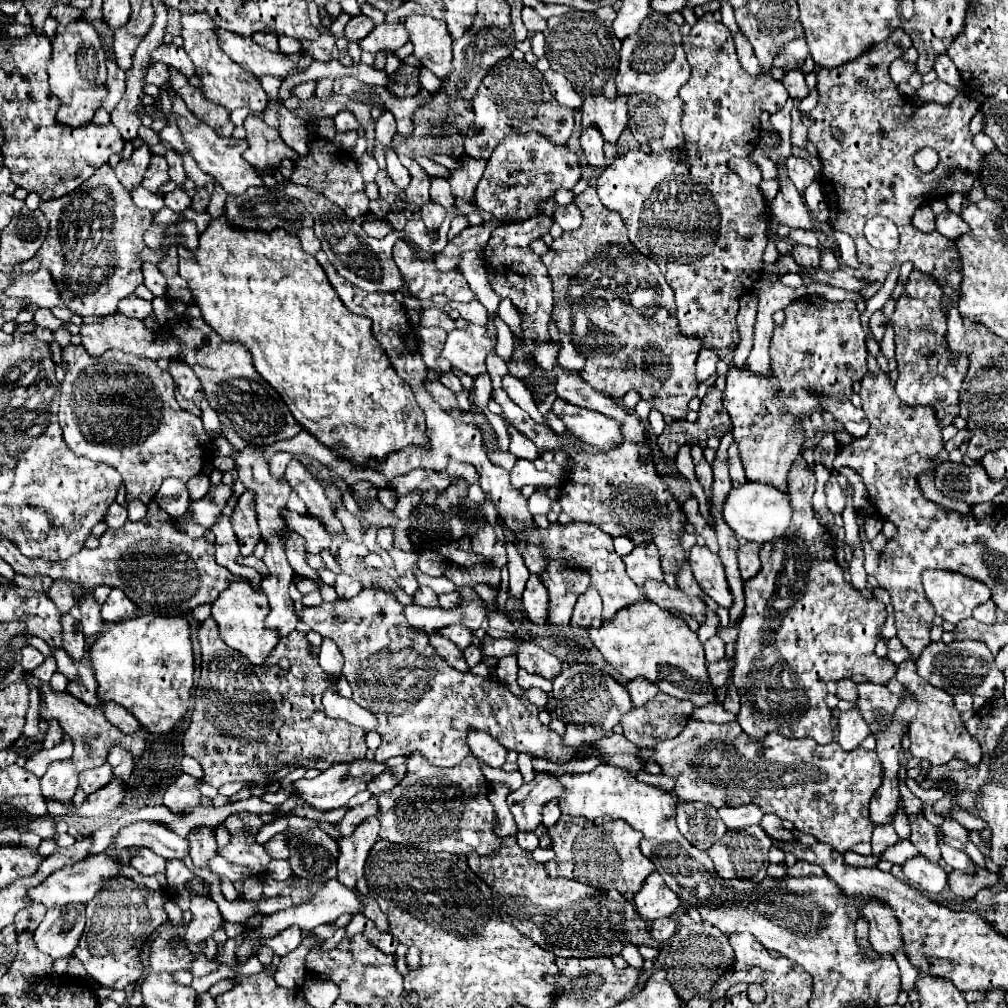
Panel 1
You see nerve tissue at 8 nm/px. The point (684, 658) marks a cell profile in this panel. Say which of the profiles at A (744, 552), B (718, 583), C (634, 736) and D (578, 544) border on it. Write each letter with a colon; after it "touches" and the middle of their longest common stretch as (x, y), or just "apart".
A: apart
B: apart
C: touches (678, 698)
D: touches (622, 607)

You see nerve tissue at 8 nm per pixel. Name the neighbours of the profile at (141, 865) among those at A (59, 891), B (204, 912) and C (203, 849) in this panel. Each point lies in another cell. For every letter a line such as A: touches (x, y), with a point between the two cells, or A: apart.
A: touches (129, 856)
B: apart
C: apart

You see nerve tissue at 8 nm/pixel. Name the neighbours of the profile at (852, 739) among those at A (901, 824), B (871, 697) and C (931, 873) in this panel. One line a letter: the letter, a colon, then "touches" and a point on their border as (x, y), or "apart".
A: apart
B: touches (863, 718)
C: apart

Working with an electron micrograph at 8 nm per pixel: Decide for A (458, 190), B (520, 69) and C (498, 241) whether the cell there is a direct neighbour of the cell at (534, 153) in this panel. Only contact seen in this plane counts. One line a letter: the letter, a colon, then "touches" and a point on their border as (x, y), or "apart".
A: touches (478, 181)
B: touches (525, 132)
C: touches (522, 221)

